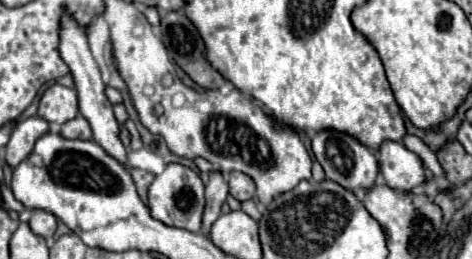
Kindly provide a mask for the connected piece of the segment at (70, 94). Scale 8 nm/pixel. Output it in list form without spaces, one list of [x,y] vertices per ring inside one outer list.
[[[59,83],[51,85],[39,101],[39,117],[53,125],[63,125],[69,119],[75,119],[77,113],[77,93]]]

